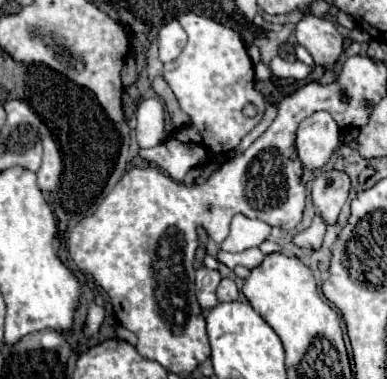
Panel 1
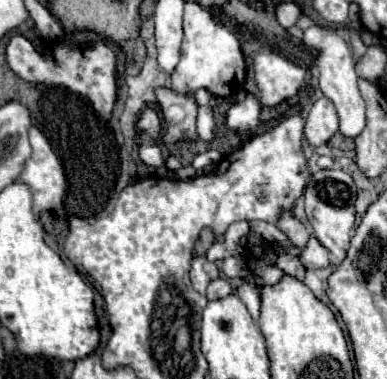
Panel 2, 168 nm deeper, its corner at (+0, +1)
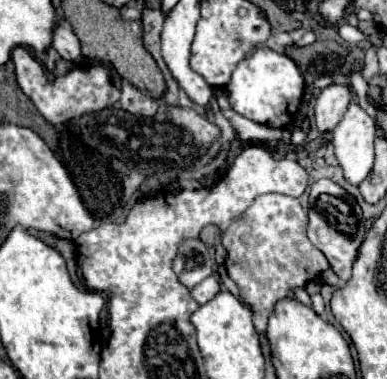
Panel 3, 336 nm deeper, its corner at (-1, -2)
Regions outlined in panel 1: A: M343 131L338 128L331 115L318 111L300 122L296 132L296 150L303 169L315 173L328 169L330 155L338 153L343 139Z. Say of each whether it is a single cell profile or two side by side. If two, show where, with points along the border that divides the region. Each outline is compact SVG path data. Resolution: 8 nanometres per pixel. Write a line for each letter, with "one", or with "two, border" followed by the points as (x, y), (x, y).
A: one

